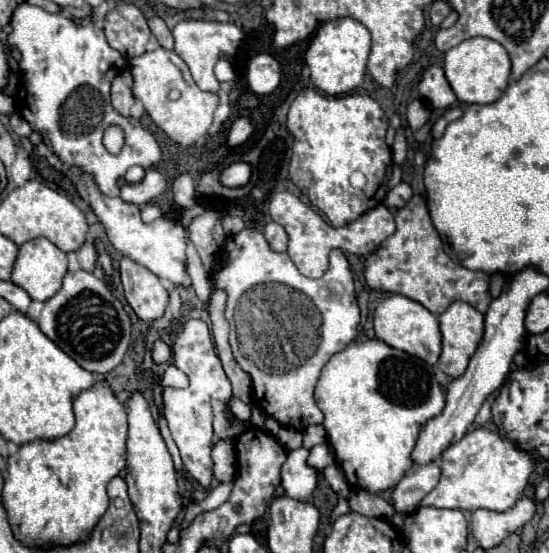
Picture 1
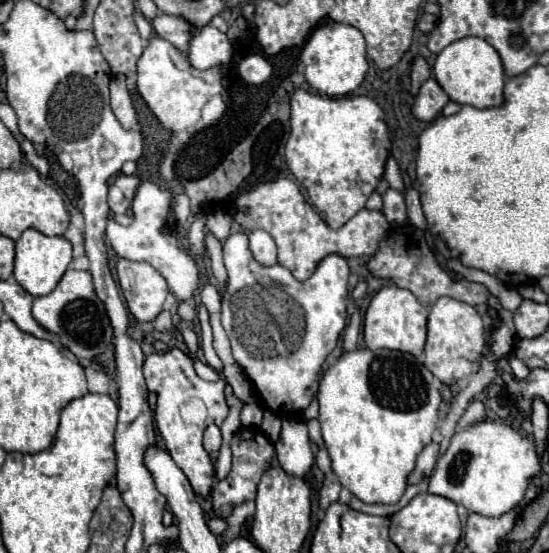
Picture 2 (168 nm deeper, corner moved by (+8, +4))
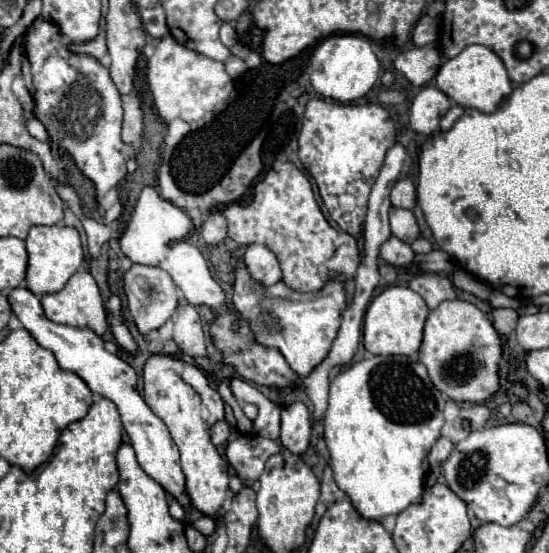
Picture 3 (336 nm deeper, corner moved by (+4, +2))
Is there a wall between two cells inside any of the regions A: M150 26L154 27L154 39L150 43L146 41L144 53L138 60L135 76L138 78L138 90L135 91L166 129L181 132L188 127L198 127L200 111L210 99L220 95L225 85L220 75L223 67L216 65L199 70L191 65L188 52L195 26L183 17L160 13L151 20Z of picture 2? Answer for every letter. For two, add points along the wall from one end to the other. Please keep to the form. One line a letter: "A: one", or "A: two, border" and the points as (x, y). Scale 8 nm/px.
A: two, border (154, 35), (156, 34), (169, 40), (187, 53)

